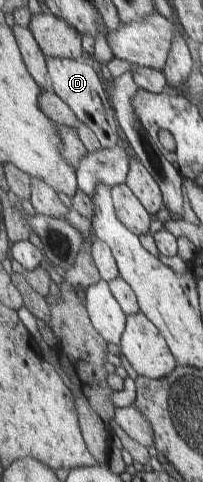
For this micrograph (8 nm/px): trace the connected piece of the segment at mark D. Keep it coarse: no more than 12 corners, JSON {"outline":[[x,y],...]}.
{"outline":[[47,56],[52,90],[106,149],[120,145],[110,94],[89,59]]}

